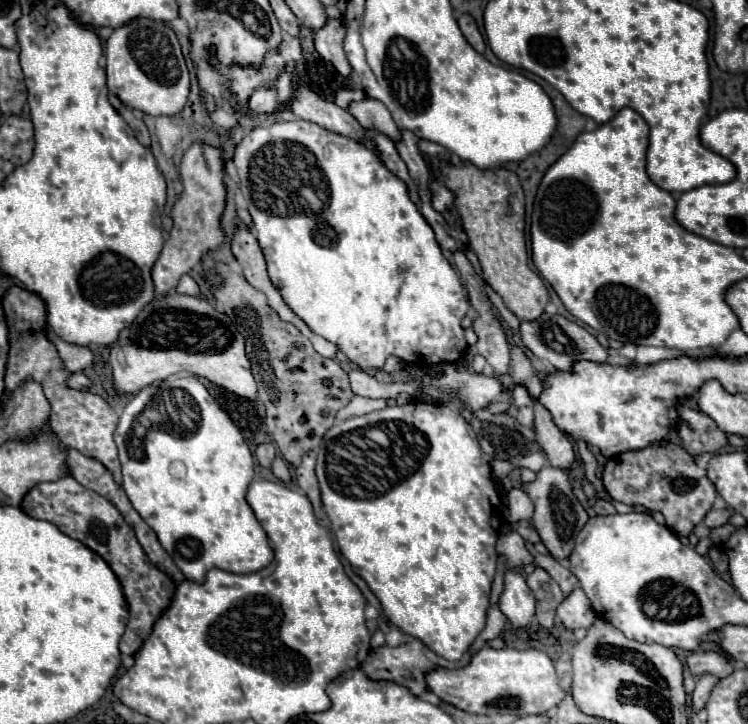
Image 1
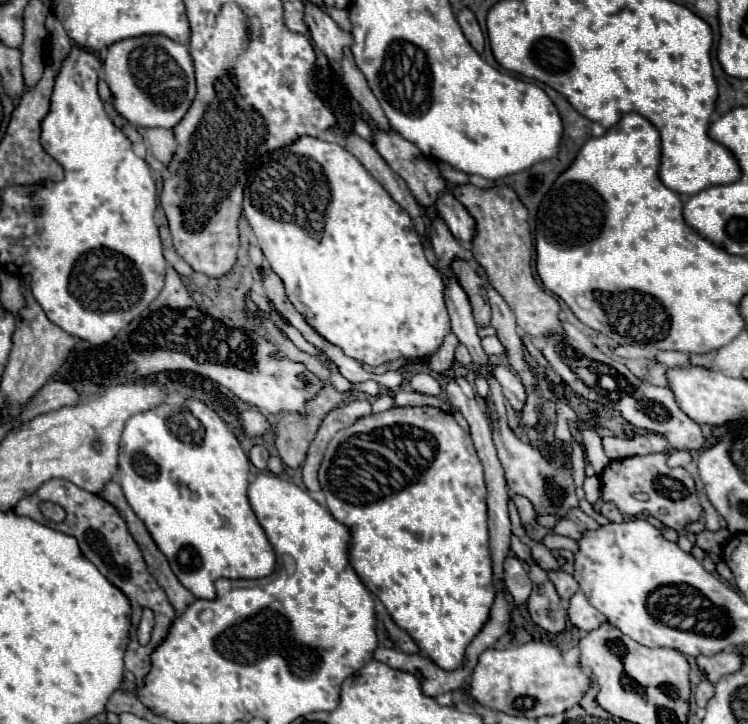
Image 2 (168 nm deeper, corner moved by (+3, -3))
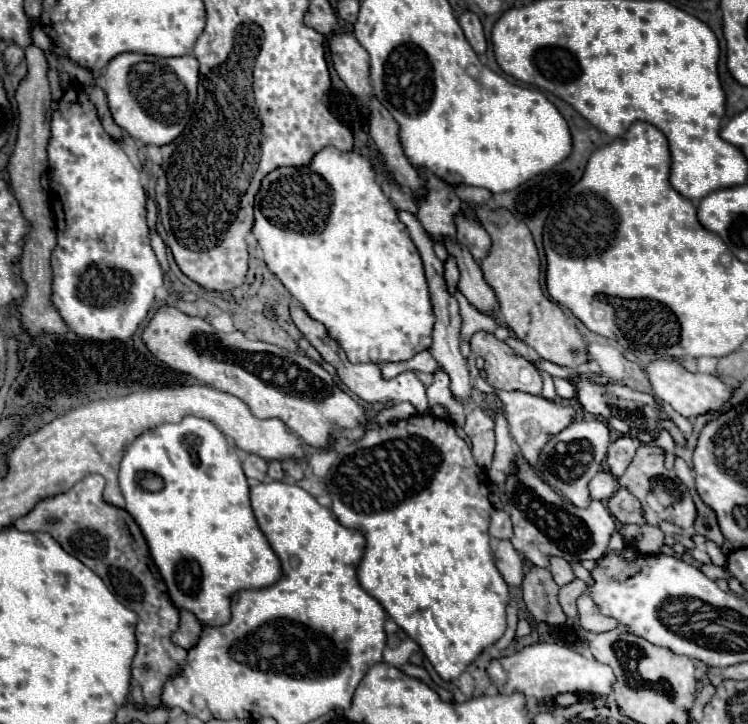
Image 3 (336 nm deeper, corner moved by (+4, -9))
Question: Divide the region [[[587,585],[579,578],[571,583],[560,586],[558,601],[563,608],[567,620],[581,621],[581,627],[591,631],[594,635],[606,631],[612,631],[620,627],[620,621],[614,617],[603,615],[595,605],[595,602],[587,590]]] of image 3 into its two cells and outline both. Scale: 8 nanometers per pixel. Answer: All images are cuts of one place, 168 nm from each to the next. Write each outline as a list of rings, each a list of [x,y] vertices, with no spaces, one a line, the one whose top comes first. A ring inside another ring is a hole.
[[[575,578],[567,585],[560,586],[558,601],[561,608],[563,608],[567,620],[571,620],[571,617],[573,617],[573,620],[578,618],[577,598],[588,592],[587,587],[586,583],[579,578]]]
[[[588,592],[577,598],[576,607],[578,609],[578,618],[576,621],[581,621],[581,627],[587,629],[587,631],[591,631],[589,633],[591,635],[612,631],[612,629],[620,627],[618,619],[603,615],[599,611]]]

